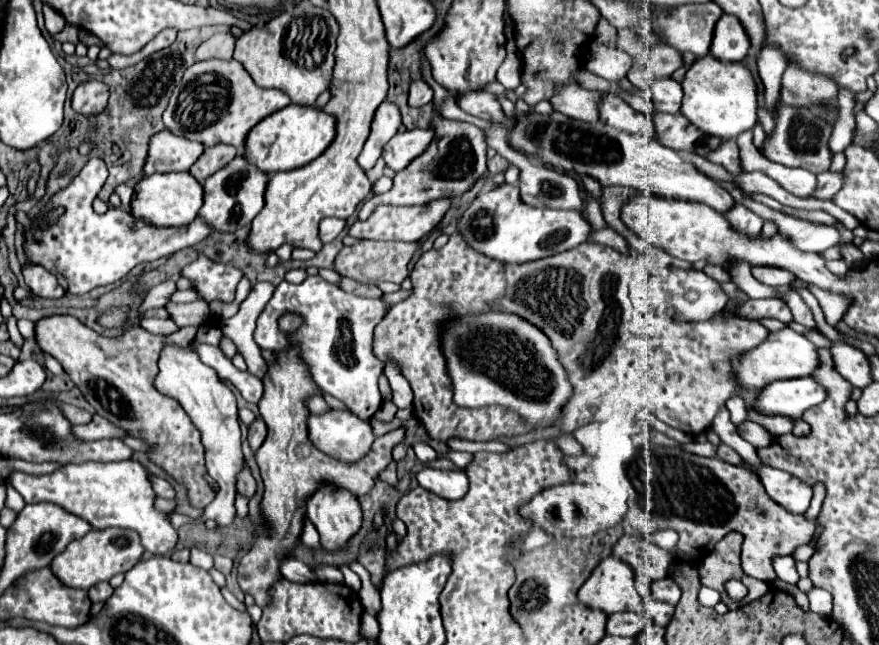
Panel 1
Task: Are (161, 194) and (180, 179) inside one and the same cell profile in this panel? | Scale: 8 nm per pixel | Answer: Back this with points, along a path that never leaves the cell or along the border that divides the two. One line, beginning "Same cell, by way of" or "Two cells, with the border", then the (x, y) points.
Same cell, by way of (171, 189)

